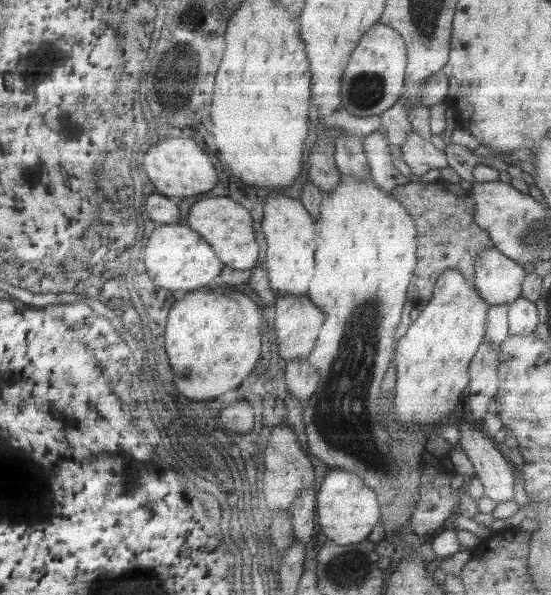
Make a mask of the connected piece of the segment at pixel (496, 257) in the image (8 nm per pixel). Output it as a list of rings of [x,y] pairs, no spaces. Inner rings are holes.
[[[492,245],[477,250],[473,265],[473,288],[487,306],[509,304],[520,297],[523,268]]]

